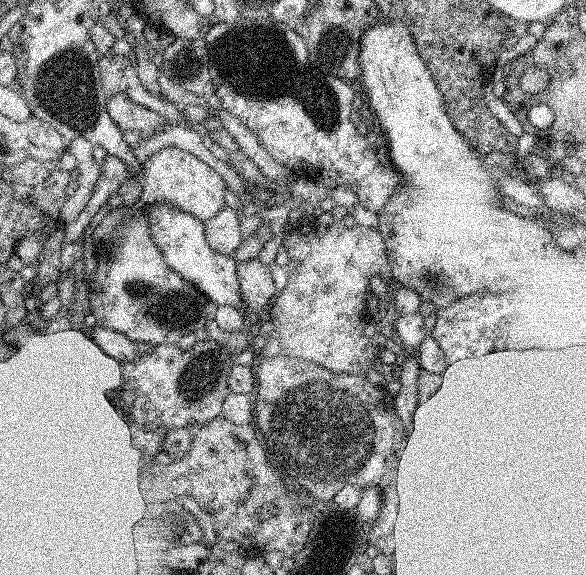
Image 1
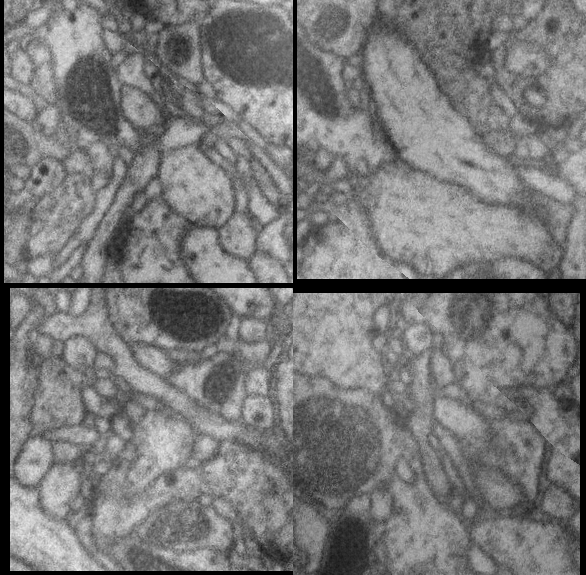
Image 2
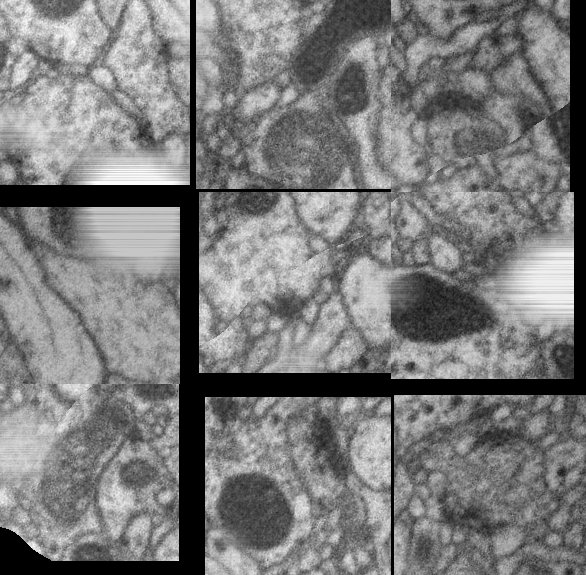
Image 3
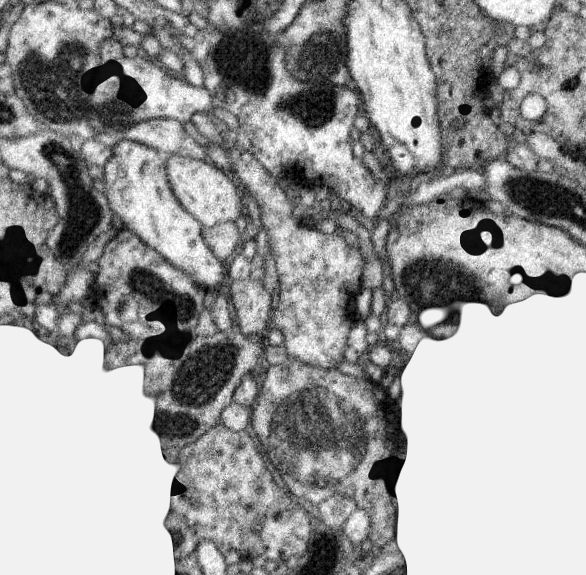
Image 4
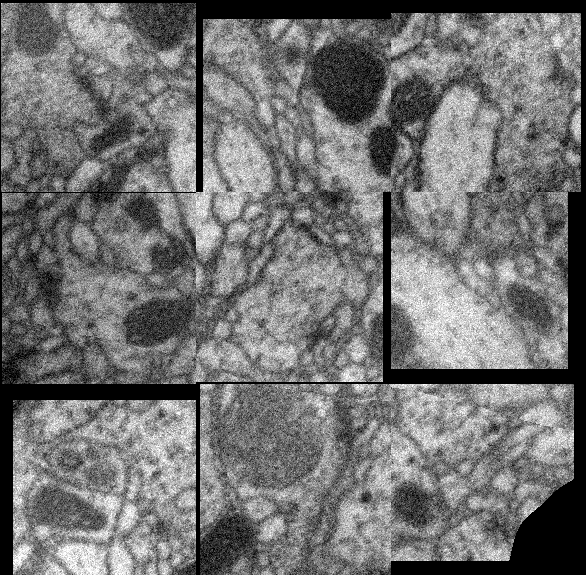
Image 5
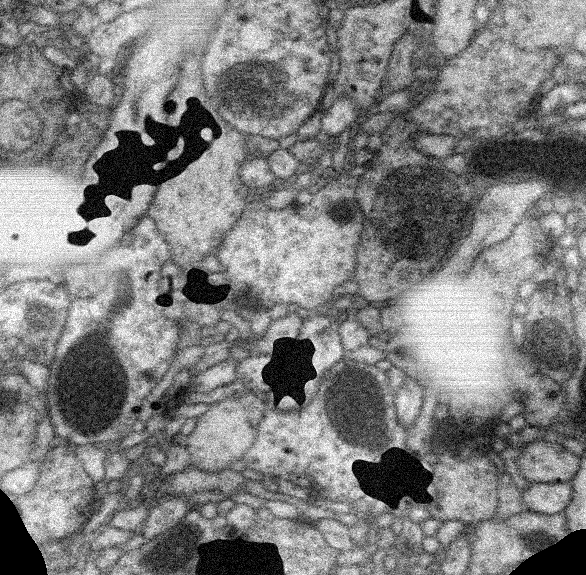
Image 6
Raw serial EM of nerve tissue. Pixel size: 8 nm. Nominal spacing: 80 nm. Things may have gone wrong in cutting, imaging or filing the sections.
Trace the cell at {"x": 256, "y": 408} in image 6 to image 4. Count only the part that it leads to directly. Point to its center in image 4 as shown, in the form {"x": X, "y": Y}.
{"x": 213, "y": 198}

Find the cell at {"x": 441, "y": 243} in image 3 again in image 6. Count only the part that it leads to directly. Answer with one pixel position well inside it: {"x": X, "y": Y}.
{"x": 408, "y": 400}

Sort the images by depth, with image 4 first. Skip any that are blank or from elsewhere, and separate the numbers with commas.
4, 5, 1, 2, 6, 3

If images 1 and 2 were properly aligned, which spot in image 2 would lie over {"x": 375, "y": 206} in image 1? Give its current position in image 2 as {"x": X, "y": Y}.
{"x": 367, "y": 187}

